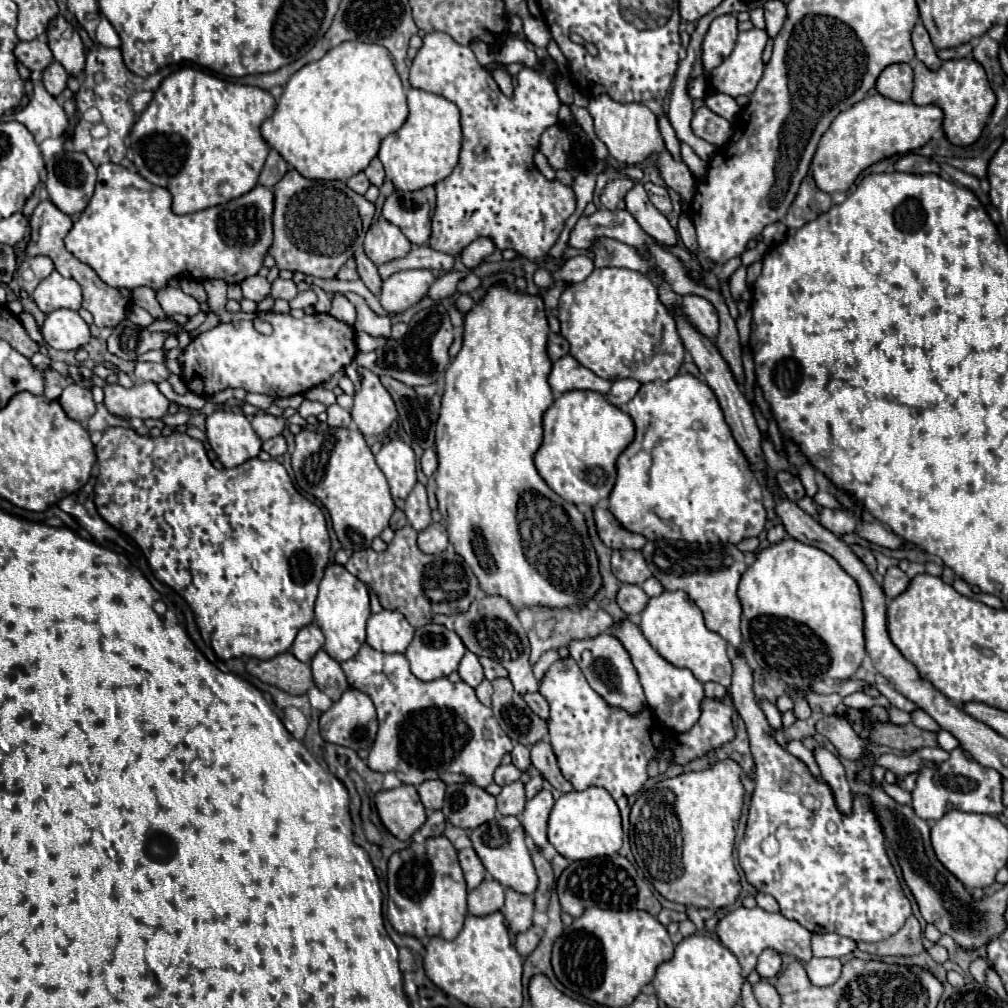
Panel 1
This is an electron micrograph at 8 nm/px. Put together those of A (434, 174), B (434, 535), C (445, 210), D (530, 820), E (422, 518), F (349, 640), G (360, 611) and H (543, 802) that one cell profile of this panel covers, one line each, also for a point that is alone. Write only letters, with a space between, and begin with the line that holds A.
A
B
C
D H
E
F G

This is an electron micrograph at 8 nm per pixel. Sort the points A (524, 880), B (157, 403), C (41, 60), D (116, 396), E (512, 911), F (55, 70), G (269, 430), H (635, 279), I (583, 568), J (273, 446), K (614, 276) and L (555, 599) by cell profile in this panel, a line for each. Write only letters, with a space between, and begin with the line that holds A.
A
B D
C
E
F
G
H K
I L
J

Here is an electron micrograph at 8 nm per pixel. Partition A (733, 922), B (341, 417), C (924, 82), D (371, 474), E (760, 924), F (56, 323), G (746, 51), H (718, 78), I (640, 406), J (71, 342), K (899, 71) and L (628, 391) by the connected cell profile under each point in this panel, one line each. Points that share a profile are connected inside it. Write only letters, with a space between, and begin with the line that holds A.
A E
B
C
D
F J
G H
I
K
L

